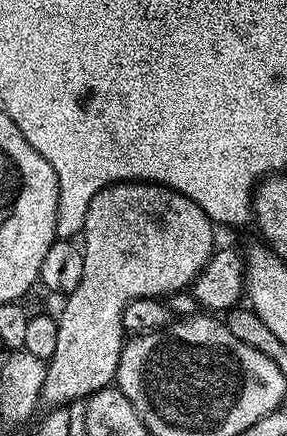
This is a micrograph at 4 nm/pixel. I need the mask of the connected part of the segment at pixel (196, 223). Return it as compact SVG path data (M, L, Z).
M145 182L111 184L110 187L100 190L96 194L96 198L92 198L92 202L88 206L88 214L86 215L86 226L80 233L80 240L84 245L82 248L84 274L80 277L80 286L76 286L76 290L72 290L70 295L65 297L63 304L66 305L63 306L62 313L57 313L56 316L58 322L56 350L53 359L47 363L46 373L44 374L44 386L42 387L42 395L40 397L43 405L70 406L73 400L78 400L78 402L85 401L86 397L91 396L96 390L115 383L118 374L118 359L122 353L122 345L124 343L122 311L128 306L128 302L132 302L136 298L152 298L153 296L167 298L173 295L174 292L189 289L198 275L204 271L206 263L208 263L216 251L214 231L216 231L214 221L208 218L208 214L204 214L204 210L200 210L200 206L196 206L196 202L192 202L192 198L184 198L184 194L180 194L171 188L165 188L163 184L147 184Z

